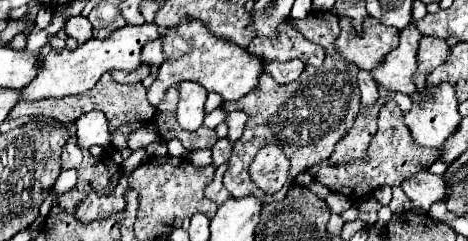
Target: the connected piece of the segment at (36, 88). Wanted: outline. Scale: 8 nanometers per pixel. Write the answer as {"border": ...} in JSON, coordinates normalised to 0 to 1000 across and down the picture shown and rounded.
{"border":[[[335,100],[263,108],[250,133],[241,133],[229,166],[190,166],[156,216],[147,216],[143,199],[130,224],[122,224],[118,207],[105,207],[100,224],[92,224],[96,282],[88,282],[88,315],[79,315],[79,332],[71,332],[71,349],[62,349],[62,365],[45,373],[49,415],[75,423],[75,415],[105,407],[105,398],[130,407],[139,390],[186,382],[216,324],[220,299],[237,299],[246,282],[250,290],[293,290],[301,266],[310,266],[301,249],[306,191],[314,174],[327,174],[331,158],[340,158]]]}

